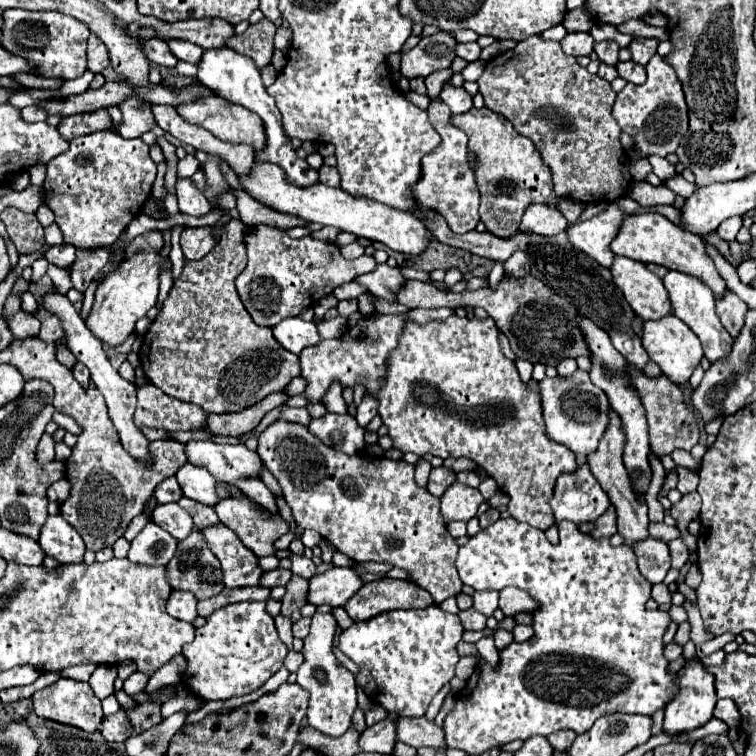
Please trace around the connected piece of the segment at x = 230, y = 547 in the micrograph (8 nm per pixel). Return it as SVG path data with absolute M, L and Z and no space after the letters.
M212 525L202 531L210 551L218 557L222 563L222 575L224 575L224 587L254 587L260 585L262 569L258 565L258 557L242 545L242 541L230 531L228 527Z

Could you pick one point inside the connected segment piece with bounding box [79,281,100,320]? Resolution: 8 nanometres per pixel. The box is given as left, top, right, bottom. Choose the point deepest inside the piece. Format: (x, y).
(88, 300)

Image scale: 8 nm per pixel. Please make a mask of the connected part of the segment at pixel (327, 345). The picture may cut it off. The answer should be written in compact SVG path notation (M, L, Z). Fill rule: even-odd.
M442 307L442 309L412 309L406 315L378 315L376 319L364 317L364 319L358 321L356 327L348 329L342 337L324 339L314 347L304 349L302 355L300 355L300 365L302 365L302 377L308 381L308 387L306 387L308 403L322 401L322 397L326 395L332 381L340 381L344 387L346 385L354 387L356 381L362 381L364 387L366 387L366 395L357 407L355 418L360 426L366 427L368 421L372 421L378 415L376 413L378 401L376 401L374 393L384 381L386 357L398 345L398 335L402 333L406 319L412 319L416 323L426 323L430 319L446 319L450 315L454 315L454 311L448 309L448 307Z

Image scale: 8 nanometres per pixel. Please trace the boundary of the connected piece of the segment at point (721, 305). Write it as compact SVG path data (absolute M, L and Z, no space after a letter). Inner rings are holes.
M726 291L726 295L716 301L718 317L720 317L722 325L726 327L726 331L734 339L740 335L740 329L744 325L744 313L746 313L746 309L748 309L746 303L742 299L738 299L738 295L734 295L732 291Z

